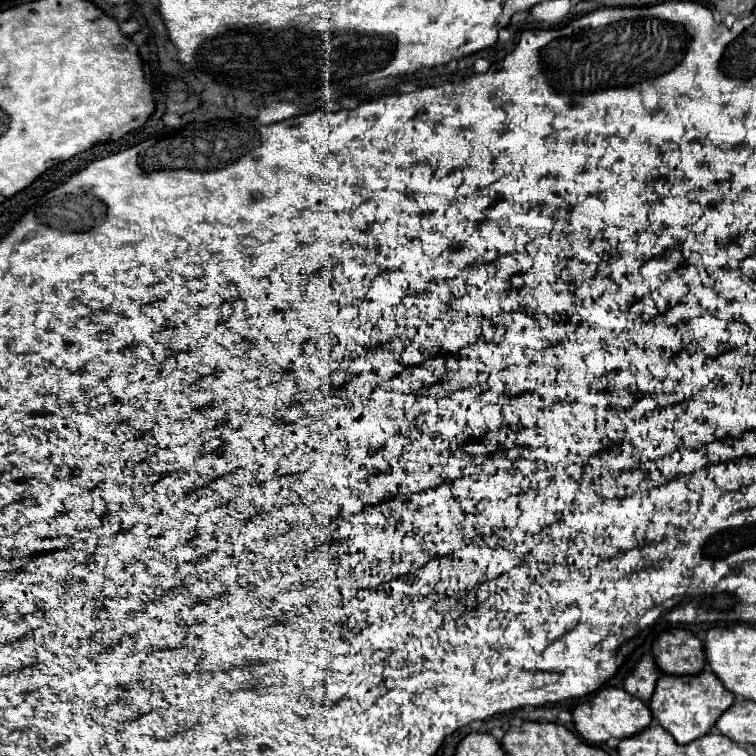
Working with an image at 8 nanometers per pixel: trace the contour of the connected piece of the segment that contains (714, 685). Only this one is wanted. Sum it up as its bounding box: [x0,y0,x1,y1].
[649,668,735,746]

